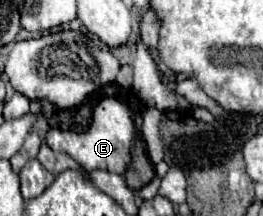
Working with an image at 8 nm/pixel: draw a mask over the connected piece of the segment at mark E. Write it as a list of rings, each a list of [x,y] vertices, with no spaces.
[[[104,98],[94,108],[94,122],[90,124],[90,130],[76,134],[76,132],[62,132],[62,130],[50,130],[46,136],[46,144],[54,152],[66,152],[70,154],[84,172],[92,170],[108,170],[114,174],[124,174],[126,166],[130,164],[130,148],[134,138],[134,122],[130,118],[130,108],[116,98]]]

